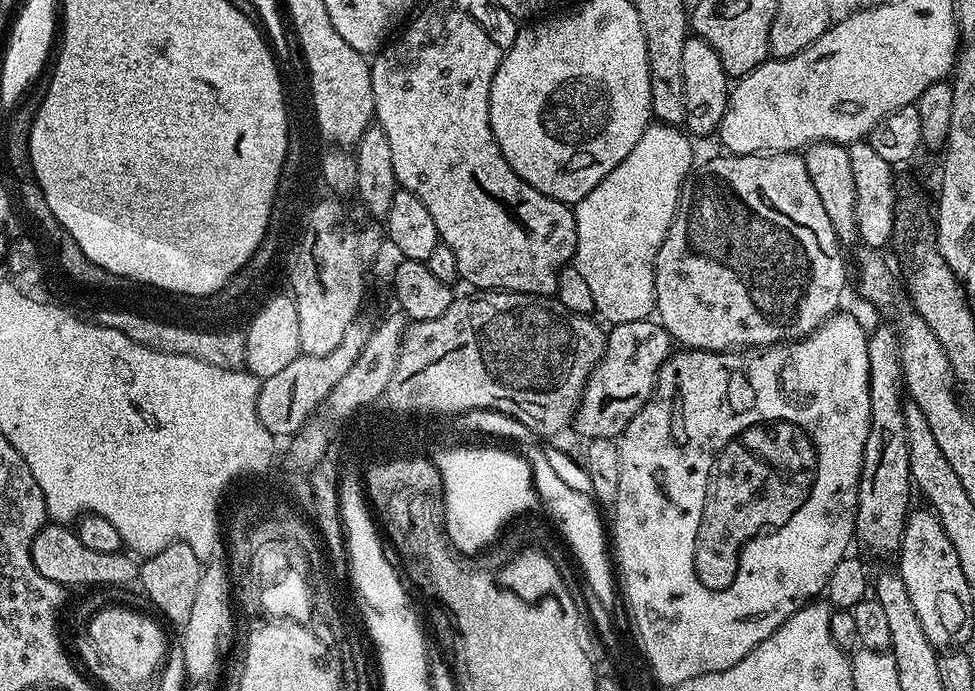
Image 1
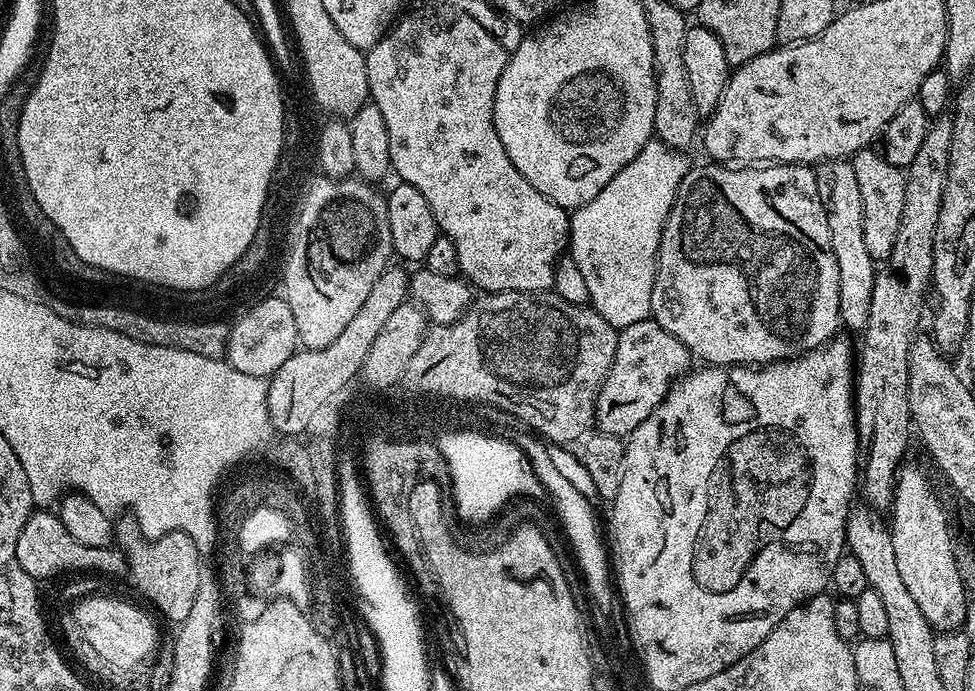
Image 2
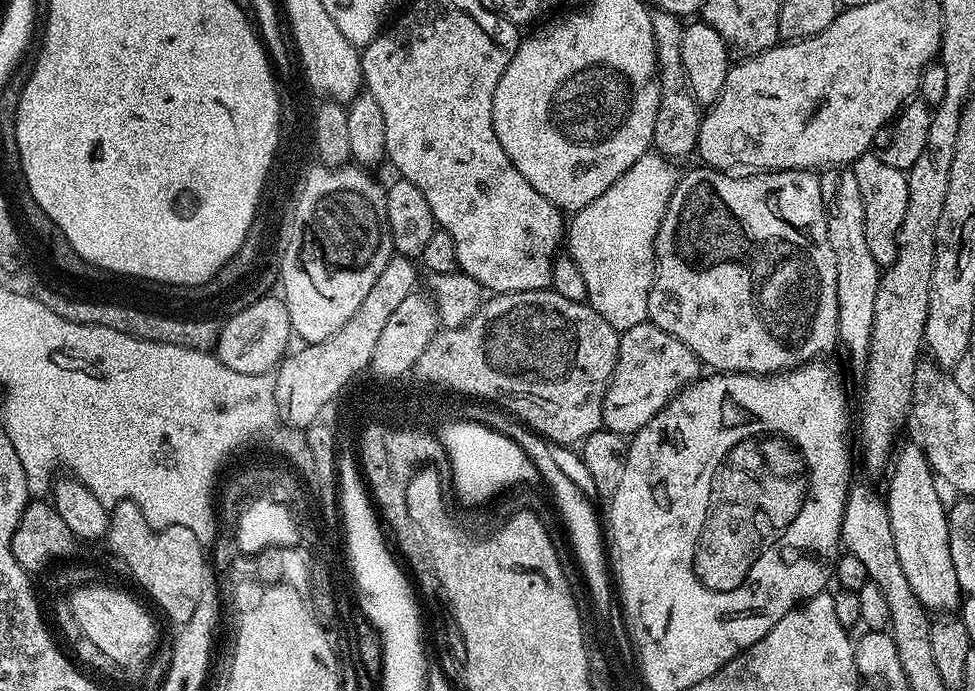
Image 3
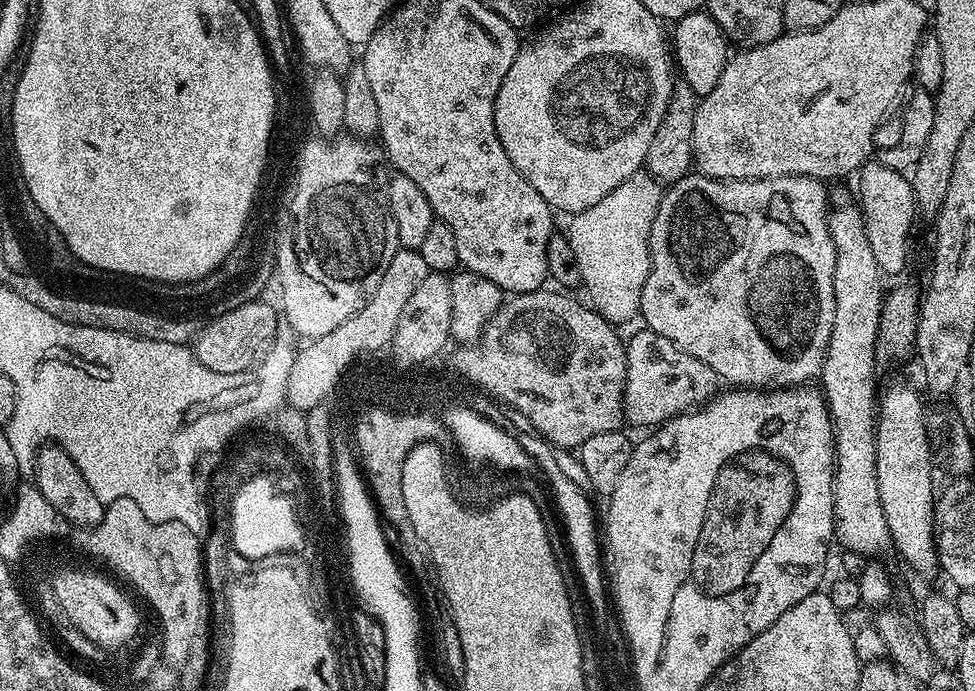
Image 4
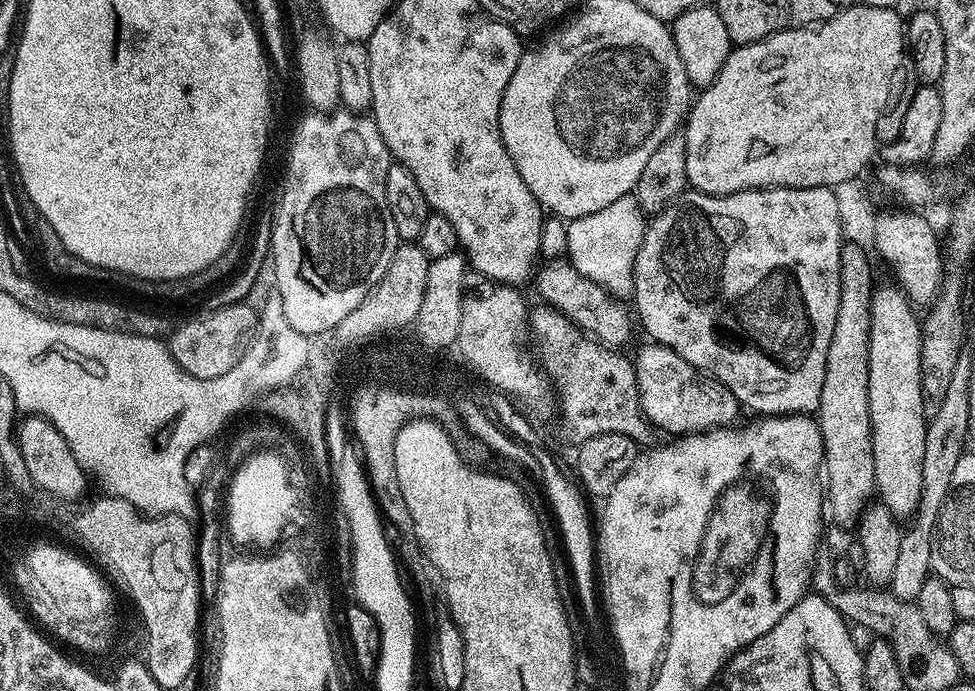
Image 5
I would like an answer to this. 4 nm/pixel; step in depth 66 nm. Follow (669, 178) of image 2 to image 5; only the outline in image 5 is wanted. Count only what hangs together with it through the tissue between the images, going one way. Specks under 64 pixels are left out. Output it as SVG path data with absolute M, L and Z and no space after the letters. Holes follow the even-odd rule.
M629 194L610 202L594 214L586 214L577 220L567 221L568 254L567 259L590 282L602 286L602 290L615 298L631 297L634 292L634 274L638 250L644 241L646 213L635 195Z

